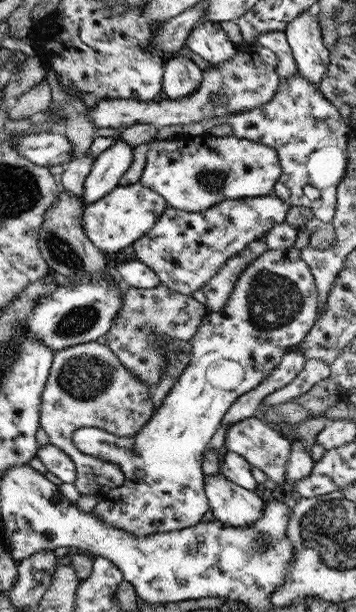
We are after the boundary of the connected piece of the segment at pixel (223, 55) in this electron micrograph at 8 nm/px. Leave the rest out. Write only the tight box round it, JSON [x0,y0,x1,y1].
[185,20,238,65]

